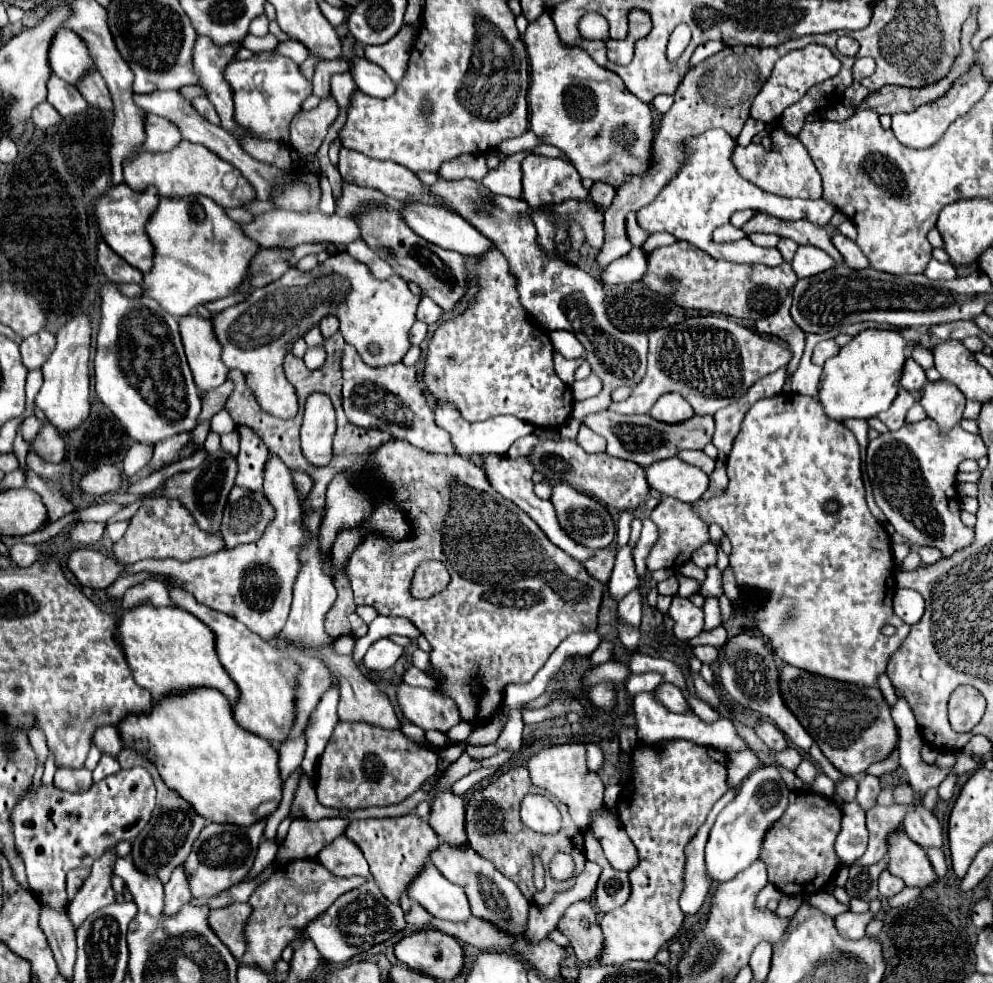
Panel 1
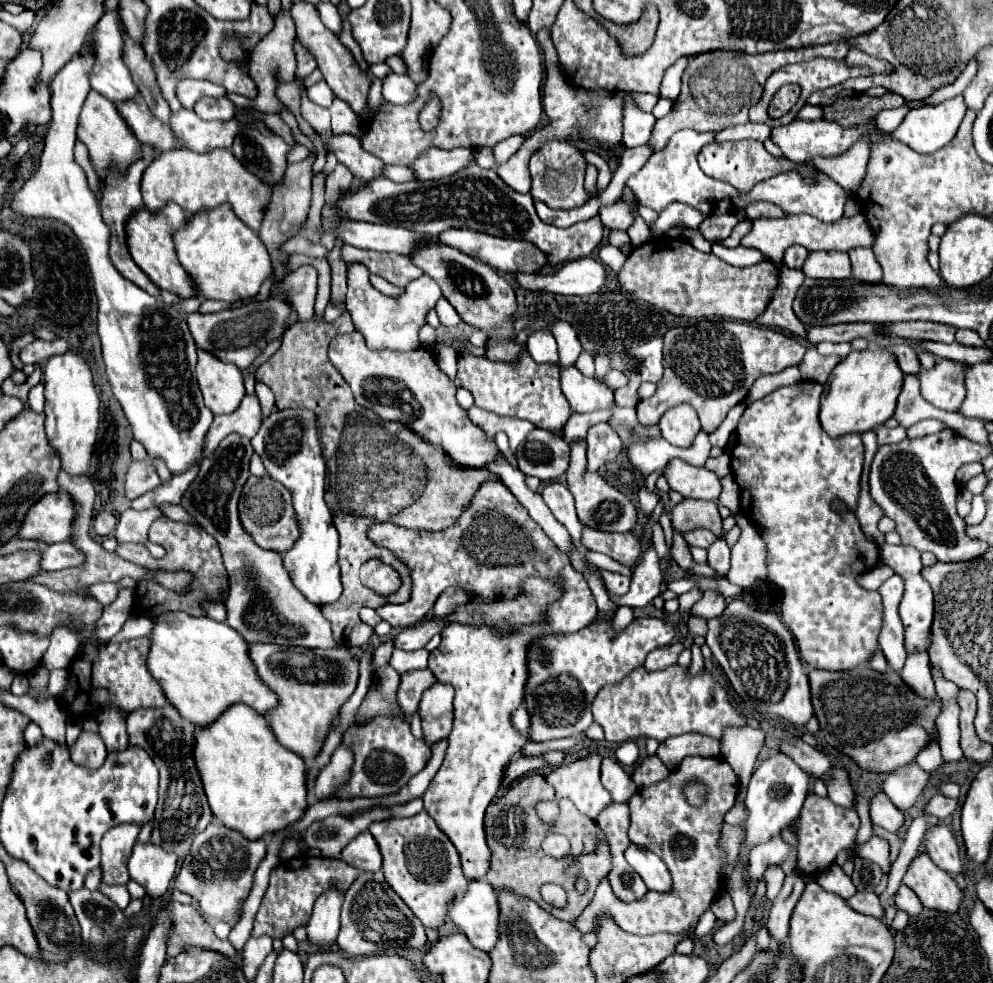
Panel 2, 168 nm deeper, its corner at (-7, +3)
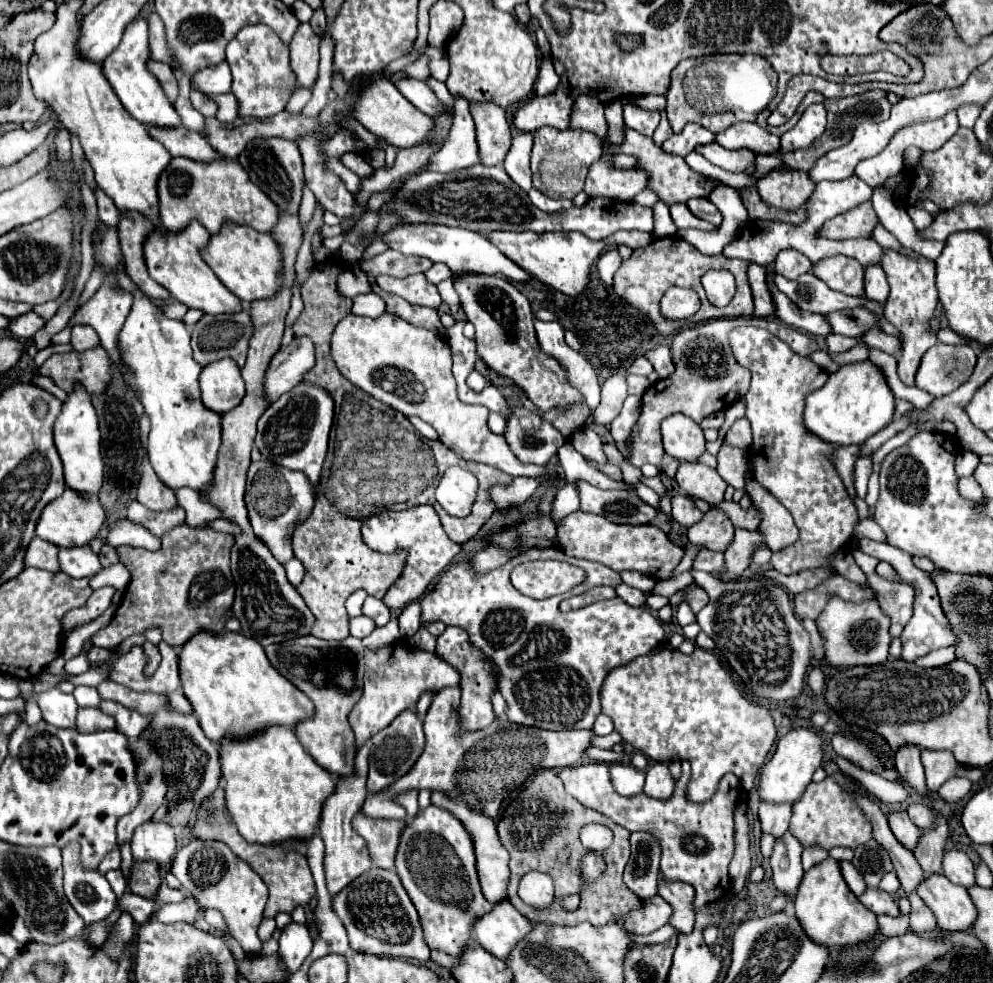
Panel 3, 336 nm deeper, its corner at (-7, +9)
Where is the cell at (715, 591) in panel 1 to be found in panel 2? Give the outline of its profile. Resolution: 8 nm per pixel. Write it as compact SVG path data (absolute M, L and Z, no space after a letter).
M718 538L708 546L708 564L716 568L720 574L726 574L730 570L730 546L726 538Z

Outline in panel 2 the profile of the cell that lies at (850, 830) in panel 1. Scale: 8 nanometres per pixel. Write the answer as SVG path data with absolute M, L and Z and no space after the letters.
M874 836L874 838L872 838L870 842L866 842L864 846L856 846L856 844L854 844L852 848L840 852L838 858L836 858L836 862L842 866L850 854L856 854L856 856L860 856L860 858L866 858L866 860L880 864L884 876L890 874L890 868L892 868L892 862L890 862L890 848L888 848L888 844L886 844L884 840L880 840L878 836Z

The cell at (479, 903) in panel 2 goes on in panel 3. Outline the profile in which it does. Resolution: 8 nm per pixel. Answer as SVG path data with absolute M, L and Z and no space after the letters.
M508 900L496 904L490 914L484 914L472 922L474 940L502 960L508 956L514 944L528 934L528 930L530 922Z

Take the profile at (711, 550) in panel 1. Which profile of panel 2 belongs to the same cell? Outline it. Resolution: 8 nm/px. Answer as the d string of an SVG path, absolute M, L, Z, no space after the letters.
M696 528L696 530L688 530L684 532L684 540L692 546L698 546L698 548L708 548L708 544L712 544L712 540L716 540L716 536L706 530L706 528Z

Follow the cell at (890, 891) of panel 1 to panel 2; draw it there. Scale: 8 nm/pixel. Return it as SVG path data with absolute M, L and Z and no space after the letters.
M900 886L900 890L898 890L898 894L894 896L894 900L896 900L896 906L900 908L900 910L904 910L910 918L916 918L920 912L922 912L922 904L920 904L920 900L918 900L918 896L908 888L908 886Z

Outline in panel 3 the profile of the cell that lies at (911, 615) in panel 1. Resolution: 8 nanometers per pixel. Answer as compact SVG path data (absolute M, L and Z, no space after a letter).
M862 538L858 540L858 548L862 552L878 558L878 560L884 560L888 562L896 574L900 574L900 578L904 582L908 582L915 591L914 597L914 614L912 618L908 620L900 640L902 640L902 658L908 660L908 662L914 662L922 656L926 656L928 652L936 650L936 648L942 648L942 646L950 646L954 644L954 634L950 632L950 626L948 626L948 620L940 608L940 600L938 600L938 592L930 574L916 568L914 562L912 562L912 556L910 554L904 554L904 550L896 550L896 546L888 546L888 544L882 544L882 542L874 542L868 538Z

